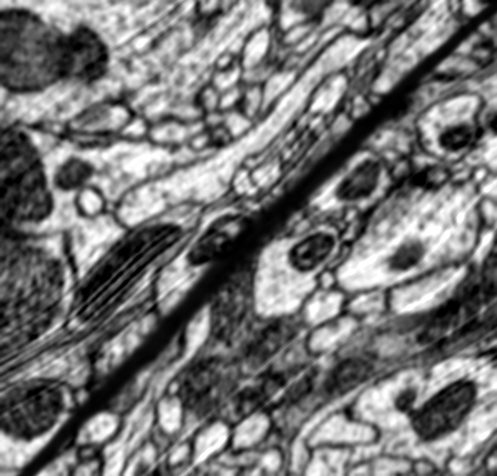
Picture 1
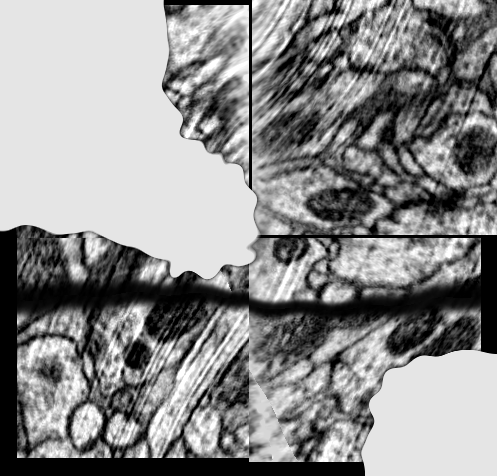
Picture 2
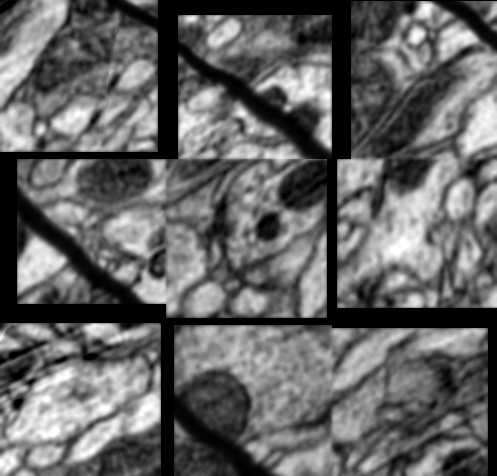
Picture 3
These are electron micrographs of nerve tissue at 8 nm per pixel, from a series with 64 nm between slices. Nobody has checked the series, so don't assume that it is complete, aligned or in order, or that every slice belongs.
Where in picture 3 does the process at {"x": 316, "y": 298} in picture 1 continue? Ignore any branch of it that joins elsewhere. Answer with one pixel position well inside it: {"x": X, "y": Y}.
{"x": 13, "y": 459}

